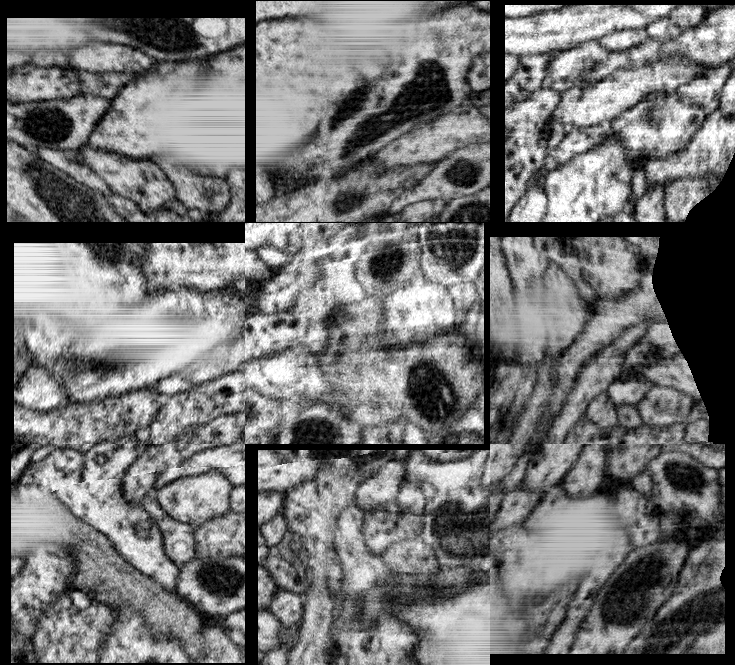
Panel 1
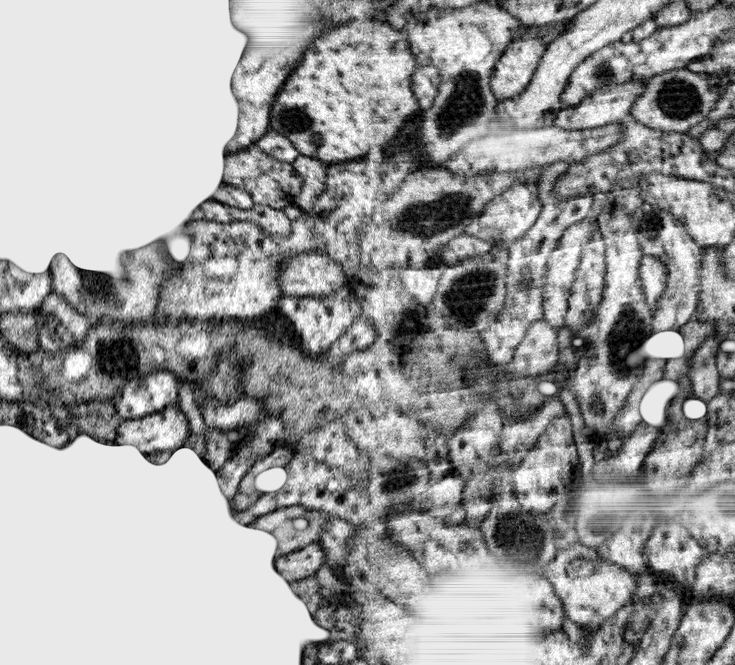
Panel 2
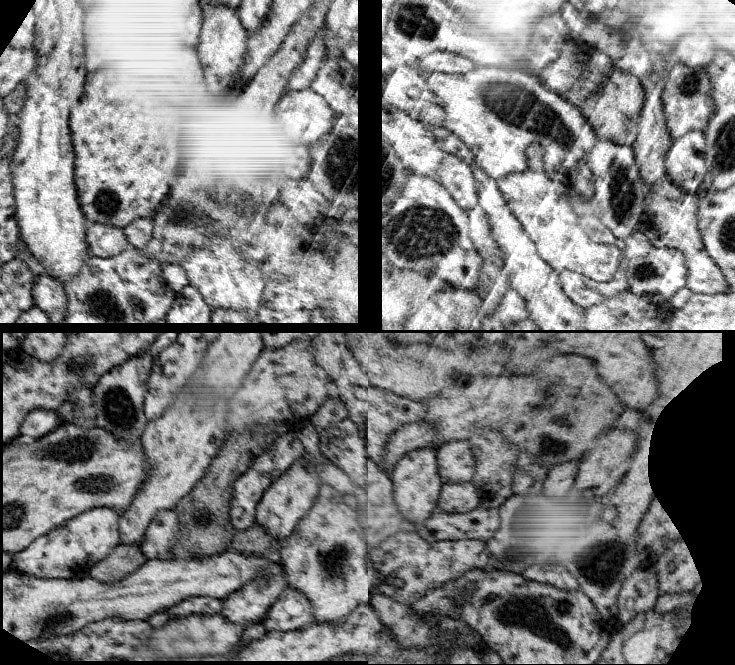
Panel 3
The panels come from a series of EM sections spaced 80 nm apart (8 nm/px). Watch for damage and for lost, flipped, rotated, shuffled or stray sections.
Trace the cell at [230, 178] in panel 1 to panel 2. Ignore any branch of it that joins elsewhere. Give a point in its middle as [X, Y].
[311, 171]

